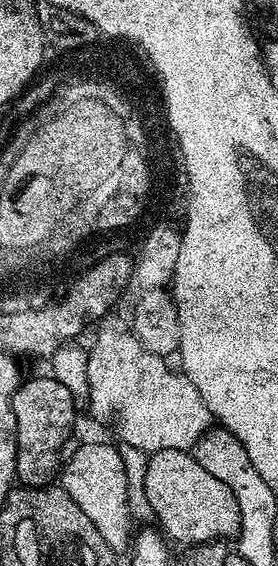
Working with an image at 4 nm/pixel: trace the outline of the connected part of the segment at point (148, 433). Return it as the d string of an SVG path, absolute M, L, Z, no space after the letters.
M113 310L101 316L96 322L95 342L88 348L88 397L86 404L98 418L106 420L114 417L116 430L123 444L134 446L151 454L162 449L193 449L197 441L212 424L212 415L206 402L202 402L202 394L183 373L174 372L167 364L167 359L148 351L141 344L133 330L129 319Z

